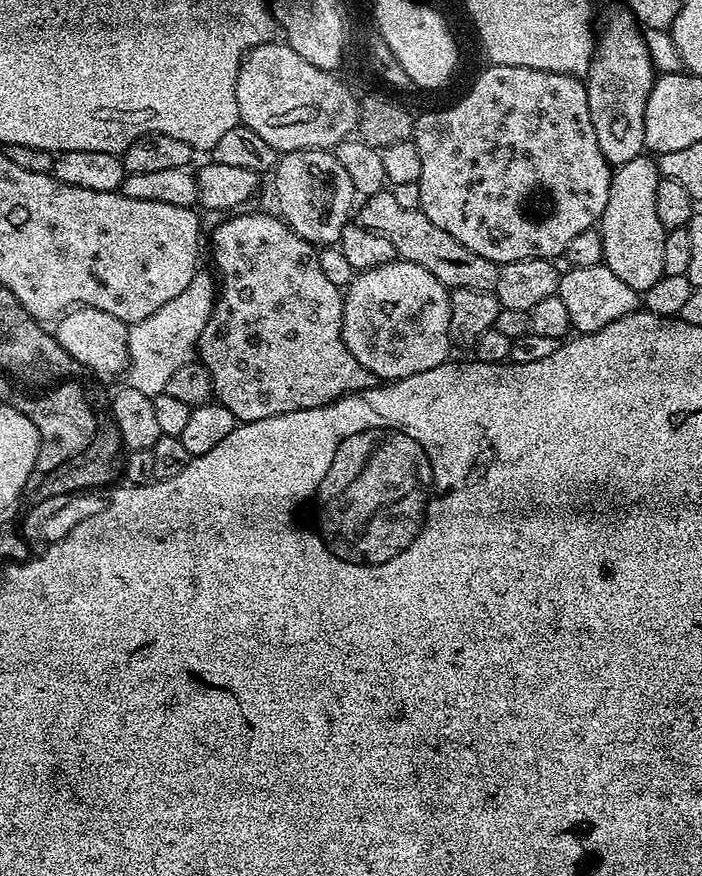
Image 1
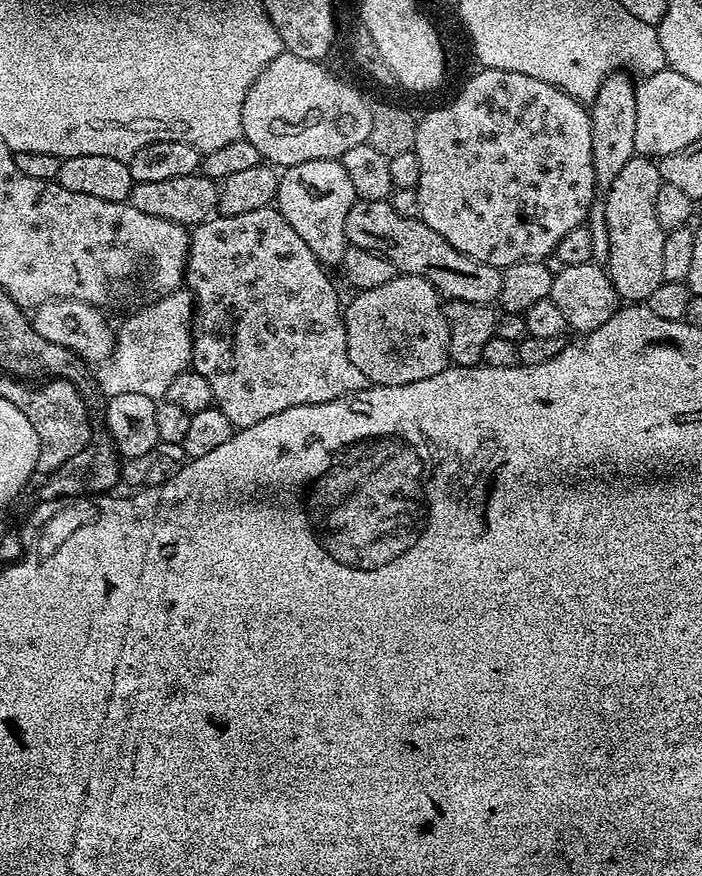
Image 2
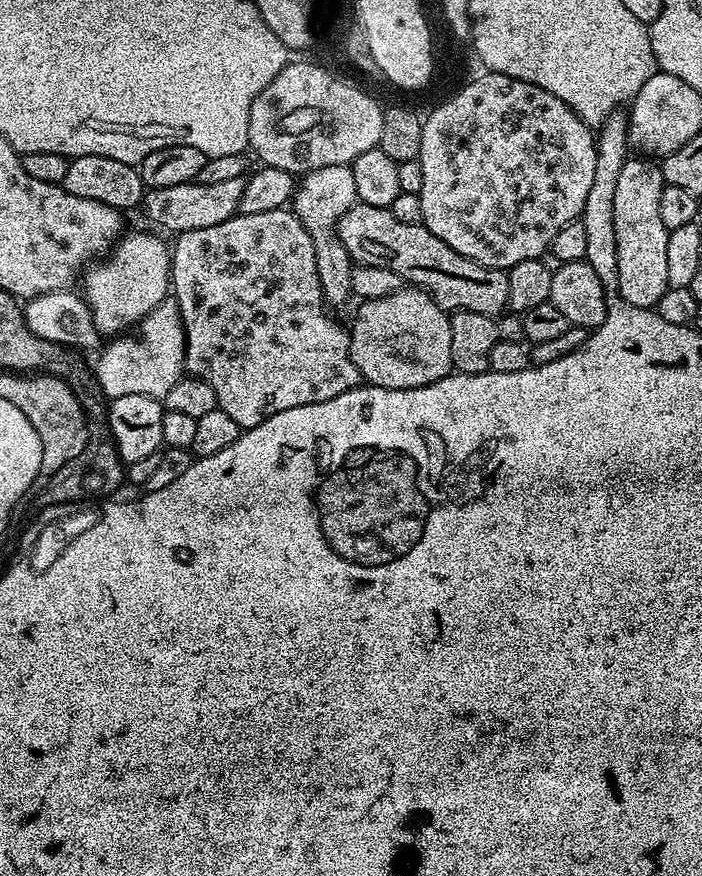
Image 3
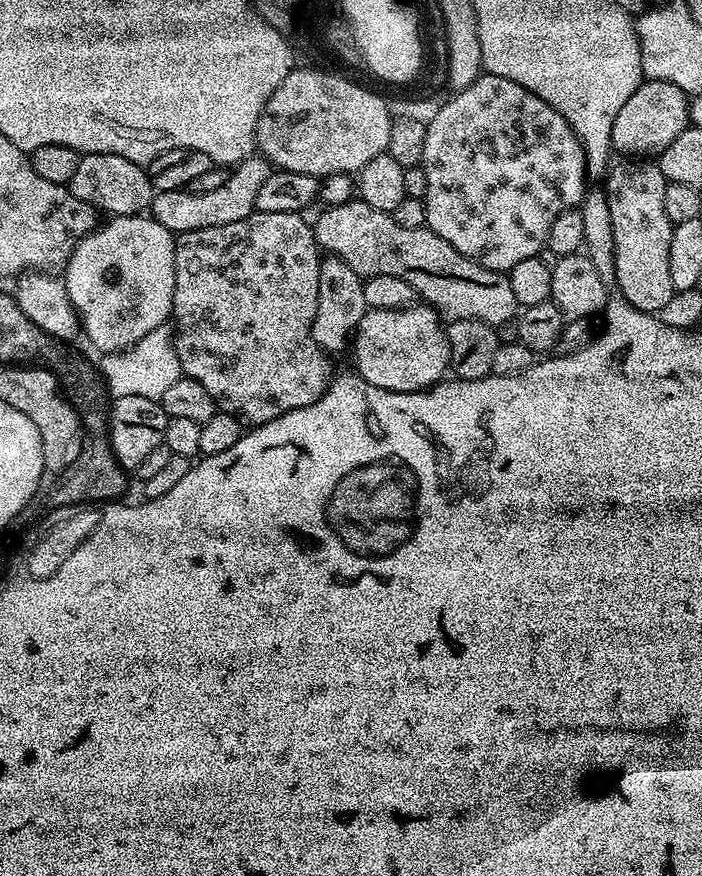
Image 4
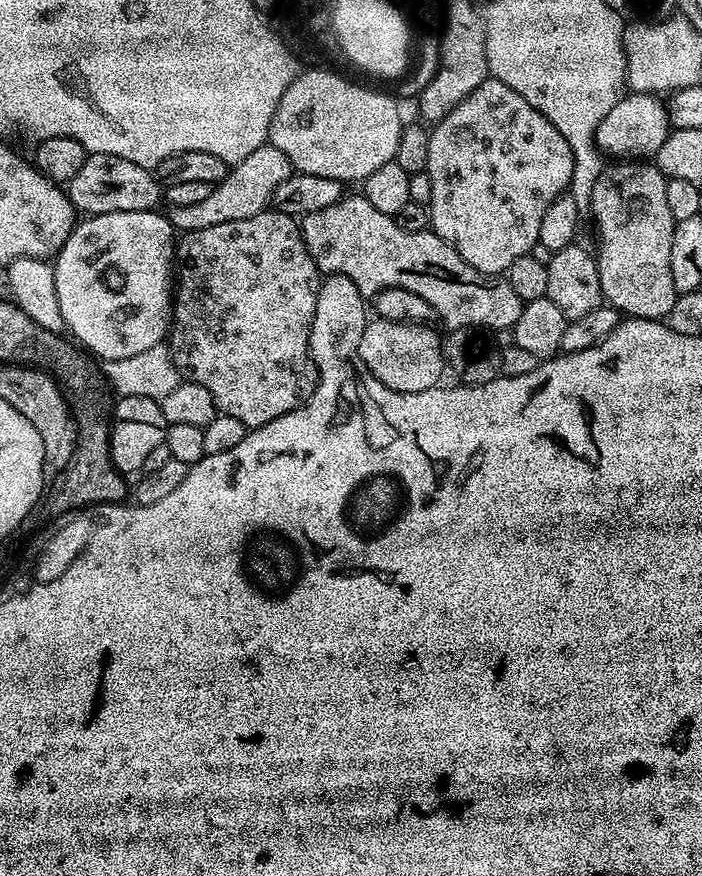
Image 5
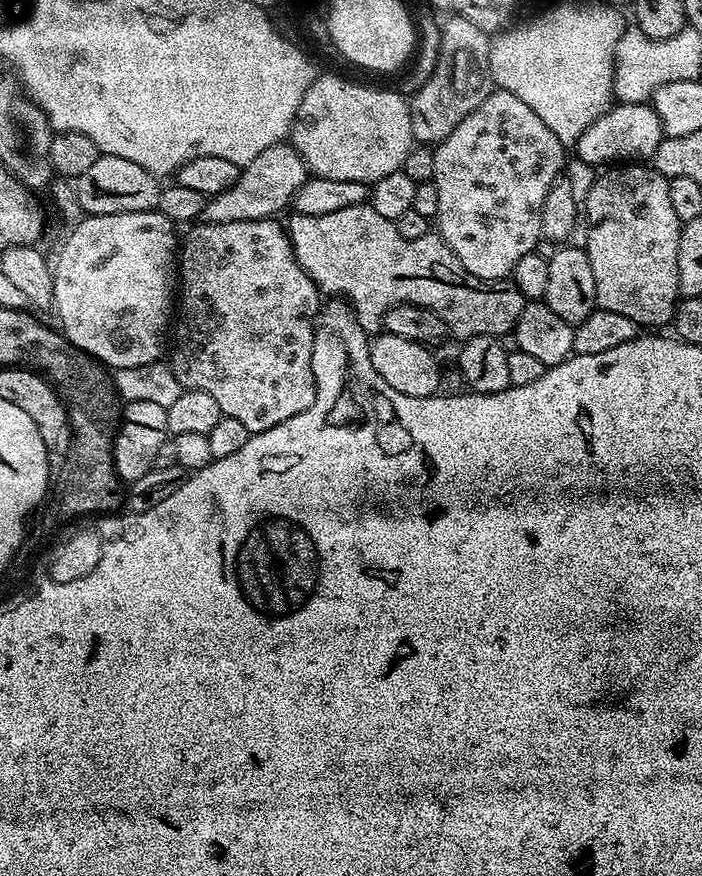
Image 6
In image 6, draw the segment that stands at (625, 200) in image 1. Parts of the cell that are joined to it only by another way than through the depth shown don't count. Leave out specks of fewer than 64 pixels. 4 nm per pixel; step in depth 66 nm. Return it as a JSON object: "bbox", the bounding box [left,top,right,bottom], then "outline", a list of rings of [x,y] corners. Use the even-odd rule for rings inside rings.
{"bbox":[584,162,682,326],"outline":[[[628,162],[604,171],[597,175],[590,186],[590,198],[586,198],[584,203],[588,215],[586,251],[590,267],[594,269],[596,303],[606,310],[614,310],[614,314],[626,314],[626,318],[641,326],[671,325],[676,305],[682,299],[678,286],[678,238],[681,222],[670,203],[668,179],[644,162]]]}

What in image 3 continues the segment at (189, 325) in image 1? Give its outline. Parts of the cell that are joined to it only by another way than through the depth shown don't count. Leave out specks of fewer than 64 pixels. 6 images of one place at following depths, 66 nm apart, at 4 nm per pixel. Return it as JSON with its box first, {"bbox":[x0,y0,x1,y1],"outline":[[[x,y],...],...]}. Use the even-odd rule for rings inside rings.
{"bbox":[94,298,185,401],"outline":[[[165,298],[146,318],[142,318],[131,334],[121,334],[108,345],[104,353],[94,360],[94,371],[109,401],[126,394],[146,394],[162,398],[174,382],[185,375],[184,366],[184,319],[175,299]]]}

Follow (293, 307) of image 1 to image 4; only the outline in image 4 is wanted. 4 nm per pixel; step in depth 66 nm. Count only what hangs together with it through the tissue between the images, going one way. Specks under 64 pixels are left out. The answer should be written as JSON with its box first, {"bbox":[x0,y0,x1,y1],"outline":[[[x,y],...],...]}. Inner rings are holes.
{"bbox":[171,212,334,426],"outline":[[[251,212],[246,218],[242,218],[242,222],[226,222],[226,226],[206,226],[206,230],[190,230],[189,232],[181,232],[176,236],[176,281],[174,282],[174,302],[172,303],[171,319],[176,320],[176,328],[174,327],[174,339],[176,341],[176,353],[178,354],[178,362],[180,363],[181,373],[190,378],[194,378],[198,382],[202,382],[202,386],[206,386],[206,390],[210,390],[210,394],[214,398],[217,409],[222,412],[228,412],[231,416],[236,416],[245,425],[255,426],[257,424],[265,424],[274,418],[278,418],[282,414],[286,414],[290,410],[298,410],[299,408],[308,408],[314,402],[318,402],[318,398],[322,398],[322,394],[328,390],[330,381],[333,379],[334,371],[328,365],[329,357],[326,355],[325,349],[317,346],[312,337],[312,323],[314,322],[314,314],[318,306],[318,274],[320,273],[320,262],[322,259],[321,249],[316,243],[316,234],[311,223],[304,221],[305,217],[298,212],[279,212],[278,214],[270,214],[269,212]]]}

